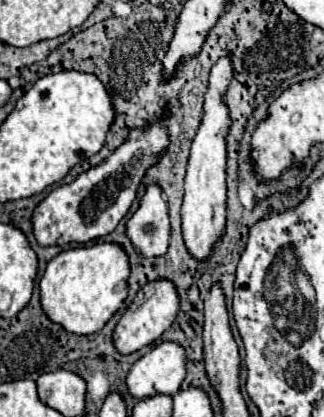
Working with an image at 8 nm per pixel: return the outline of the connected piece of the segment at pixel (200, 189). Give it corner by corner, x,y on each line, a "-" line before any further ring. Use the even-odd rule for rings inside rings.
224,55
210,69
202,123
192,141
190,159
188,159
184,205
182,205
182,233
188,251
196,255
196,259
200,261
204,261
210,255
212,245
222,237
226,225
226,135
232,127
232,119
224,95
232,79
234,79
232,57

